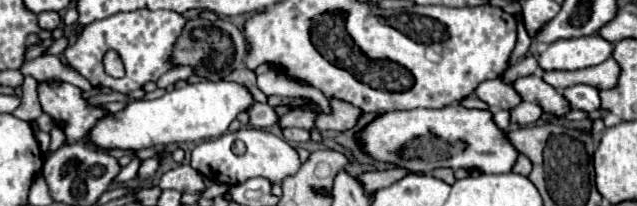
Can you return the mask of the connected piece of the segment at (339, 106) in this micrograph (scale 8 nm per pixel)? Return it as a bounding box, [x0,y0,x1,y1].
[275,98,363,132]

